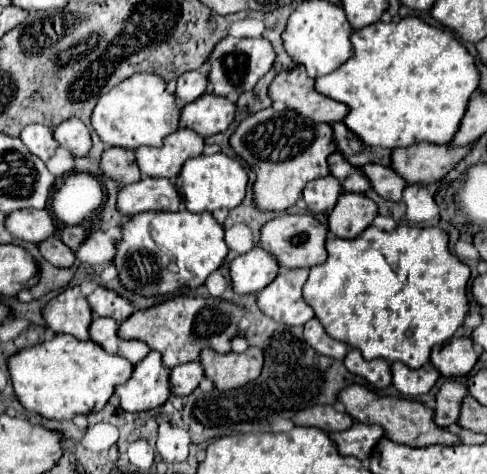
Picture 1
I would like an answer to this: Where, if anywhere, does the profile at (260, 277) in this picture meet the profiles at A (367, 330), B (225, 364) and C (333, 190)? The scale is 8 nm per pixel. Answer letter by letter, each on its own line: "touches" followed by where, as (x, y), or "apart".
A: apart
B: apart
C: apart

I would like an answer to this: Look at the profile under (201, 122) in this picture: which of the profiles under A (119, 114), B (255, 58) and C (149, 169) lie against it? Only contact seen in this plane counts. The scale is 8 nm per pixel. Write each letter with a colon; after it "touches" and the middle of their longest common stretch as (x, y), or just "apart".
A: touches (180, 117)
B: touches (219, 95)
C: touches (194, 131)

